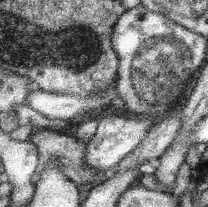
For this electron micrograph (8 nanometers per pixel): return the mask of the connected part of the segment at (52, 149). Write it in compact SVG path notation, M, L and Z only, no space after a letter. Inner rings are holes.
M39 127L31 132L29 140L39 152L39 166L32 176L31 184L36 186L42 170L53 157L61 159L61 163L64 164L64 174L77 185L83 185L85 190L89 186L101 183L101 171L95 170L85 163L85 154L88 153L86 143L78 141L70 133Z

